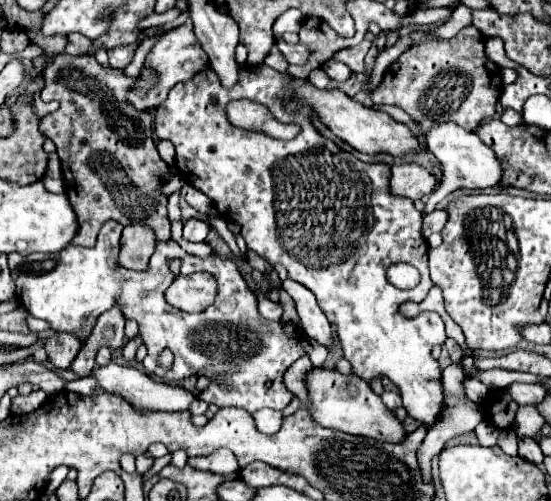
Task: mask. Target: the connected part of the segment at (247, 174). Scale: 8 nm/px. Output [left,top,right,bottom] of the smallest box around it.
[154,64,446,424]

